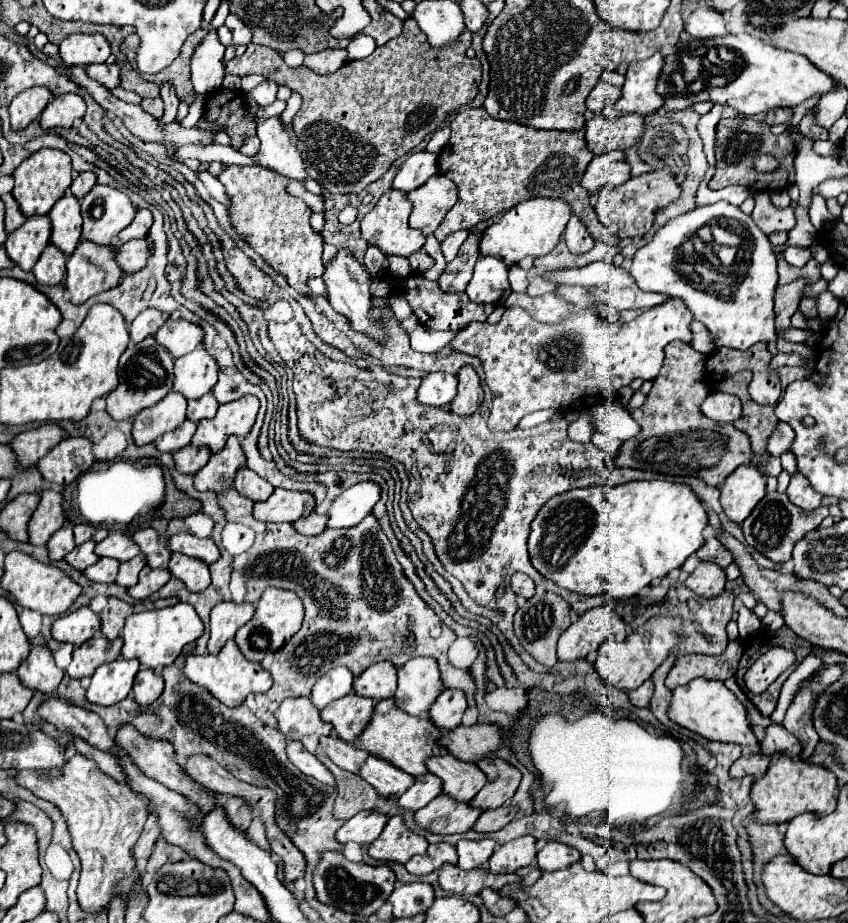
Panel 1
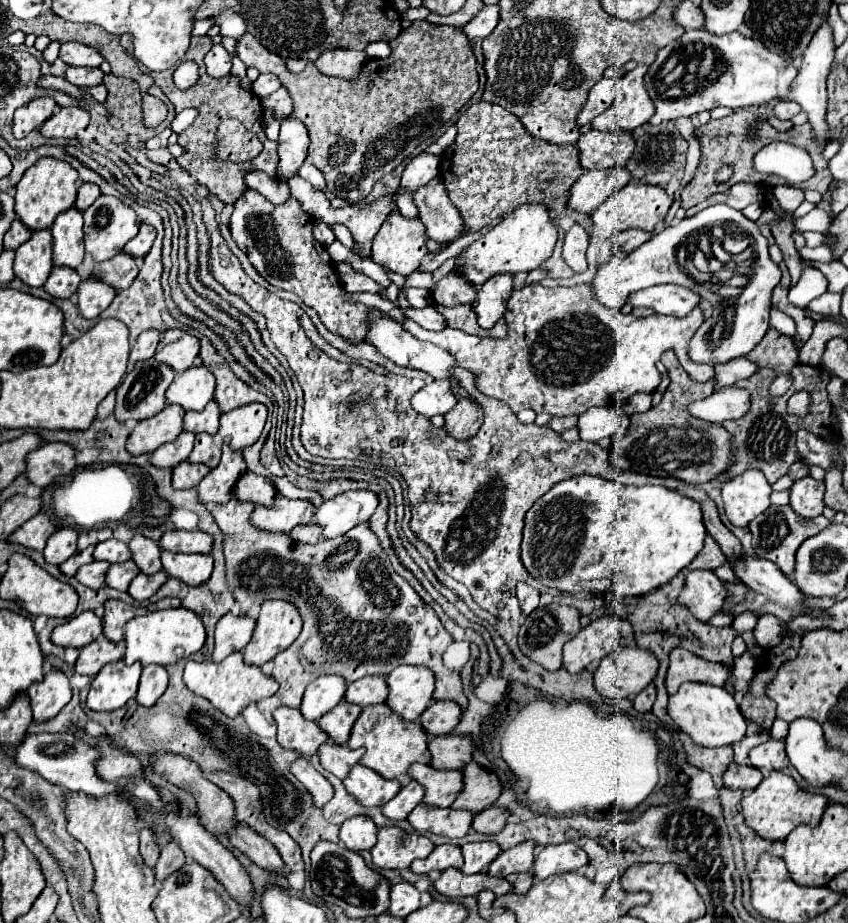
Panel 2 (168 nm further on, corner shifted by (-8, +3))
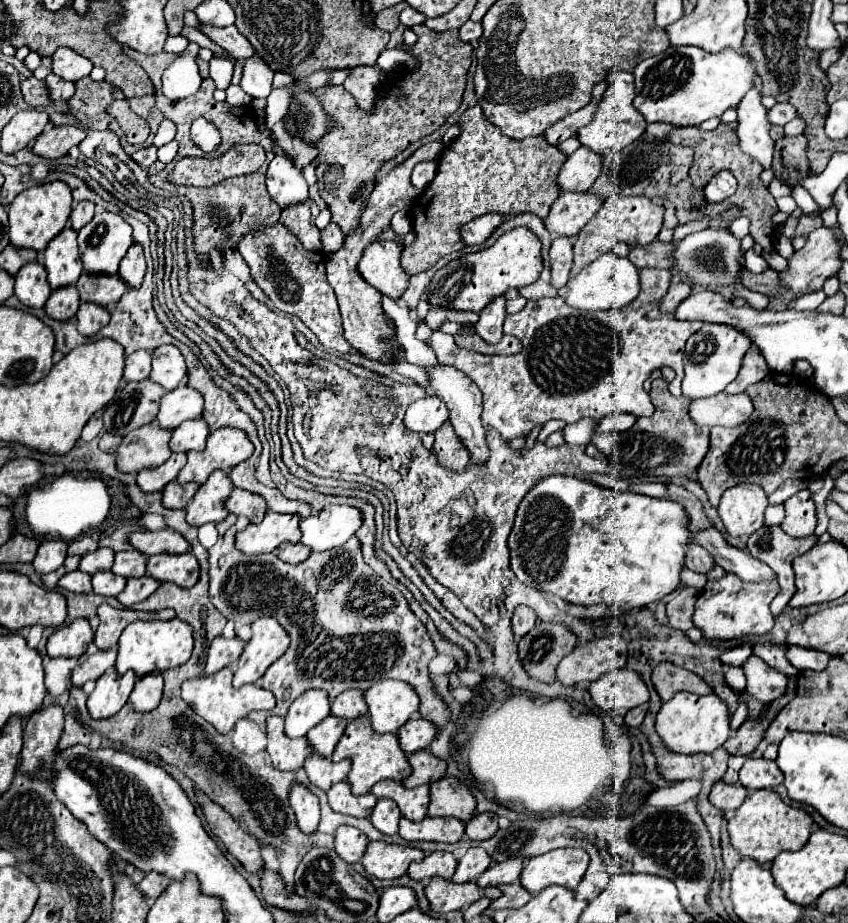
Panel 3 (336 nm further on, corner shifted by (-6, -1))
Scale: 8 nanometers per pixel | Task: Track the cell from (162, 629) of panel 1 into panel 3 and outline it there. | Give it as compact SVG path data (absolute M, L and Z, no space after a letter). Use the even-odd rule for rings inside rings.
M173 618L173 620L147 620L147 622L133 622L129 624L121 638L119 638L119 654L115 668L119 674L125 674L127 670L135 670L135 674L141 678L153 670L169 670L179 664L185 664L191 658L193 652L193 630L187 622Z

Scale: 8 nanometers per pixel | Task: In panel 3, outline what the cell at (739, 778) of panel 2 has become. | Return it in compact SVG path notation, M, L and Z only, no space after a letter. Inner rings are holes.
M715 782L709 794L709 800L713 802L713 806L717 806L719 810L737 810L743 800L747 798L747 790L741 784L727 784L727 782Z

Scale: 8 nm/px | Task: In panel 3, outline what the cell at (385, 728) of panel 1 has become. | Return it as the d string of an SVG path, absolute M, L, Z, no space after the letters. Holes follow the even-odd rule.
M359 716L355 720L349 722L349 726L345 728L345 734L341 736L333 756L335 762L343 760L343 758L351 758L353 760L353 768L347 776L347 782L351 784L351 792L361 796L371 792L371 788L375 786L375 782L381 780L405 780L411 774L411 766L407 760L407 754L401 750L397 734L377 734L371 728L371 722L367 716Z

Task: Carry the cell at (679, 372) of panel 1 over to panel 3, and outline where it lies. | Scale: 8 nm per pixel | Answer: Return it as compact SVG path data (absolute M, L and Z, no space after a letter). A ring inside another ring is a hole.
M661 376L653 380L651 400L655 412L651 418L637 418L637 422L625 432L595 434L593 444L609 458L609 464L621 478L691 478L701 466L709 450L709 428L699 428L687 418L687 406L691 398L675 398L669 392L669 382Z

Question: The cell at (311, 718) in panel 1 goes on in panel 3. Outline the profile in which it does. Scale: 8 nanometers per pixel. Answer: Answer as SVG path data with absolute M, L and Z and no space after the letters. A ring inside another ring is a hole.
M281 716L267 718L267 740L269 760L279 770L297 770L305 764L307 756L315 752L305 736L289 738L285 734L285 720Z

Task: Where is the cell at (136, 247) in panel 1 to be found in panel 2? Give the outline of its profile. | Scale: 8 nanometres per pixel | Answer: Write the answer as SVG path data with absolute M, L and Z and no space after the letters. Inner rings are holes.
M119 252L115 258L107 262L99 262L93 268L93 276L101 282L107 282L115 290L123 290L131 286L131 282L139 274L139 260L127 256L125 252Z

